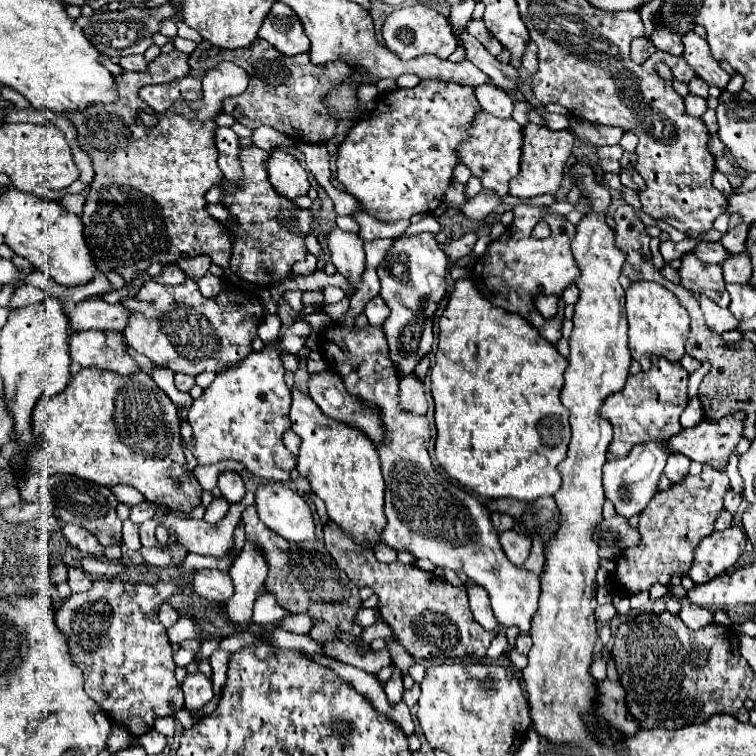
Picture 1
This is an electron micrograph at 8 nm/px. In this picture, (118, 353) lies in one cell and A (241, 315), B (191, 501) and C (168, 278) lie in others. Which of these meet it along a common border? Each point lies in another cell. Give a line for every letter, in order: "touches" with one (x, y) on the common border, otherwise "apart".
A: touches (125, 338)
B: touches (111, 371)
C: apart

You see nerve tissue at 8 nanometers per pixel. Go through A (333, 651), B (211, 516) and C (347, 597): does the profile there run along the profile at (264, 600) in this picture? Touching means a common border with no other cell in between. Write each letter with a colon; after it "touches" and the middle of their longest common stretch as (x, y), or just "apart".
A: apart
B: apart
C: touches (277, 601)

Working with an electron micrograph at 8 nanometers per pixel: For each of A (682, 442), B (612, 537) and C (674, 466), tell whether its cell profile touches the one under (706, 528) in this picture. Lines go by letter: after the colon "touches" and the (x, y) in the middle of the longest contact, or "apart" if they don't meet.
A: touches (714, 468)
B: touches (638, 542)
C: touches (681, 481)

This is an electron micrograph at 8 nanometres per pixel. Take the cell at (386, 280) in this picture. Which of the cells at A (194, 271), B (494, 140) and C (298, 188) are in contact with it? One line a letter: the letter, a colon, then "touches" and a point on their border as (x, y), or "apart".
A: apart
B: apart
C: apart

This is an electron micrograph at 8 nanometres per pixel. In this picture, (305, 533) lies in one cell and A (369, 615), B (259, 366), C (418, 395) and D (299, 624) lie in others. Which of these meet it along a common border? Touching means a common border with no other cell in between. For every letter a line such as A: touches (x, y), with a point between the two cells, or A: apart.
A: apart
B: touches (276, 482)
C: apart
D: apart

